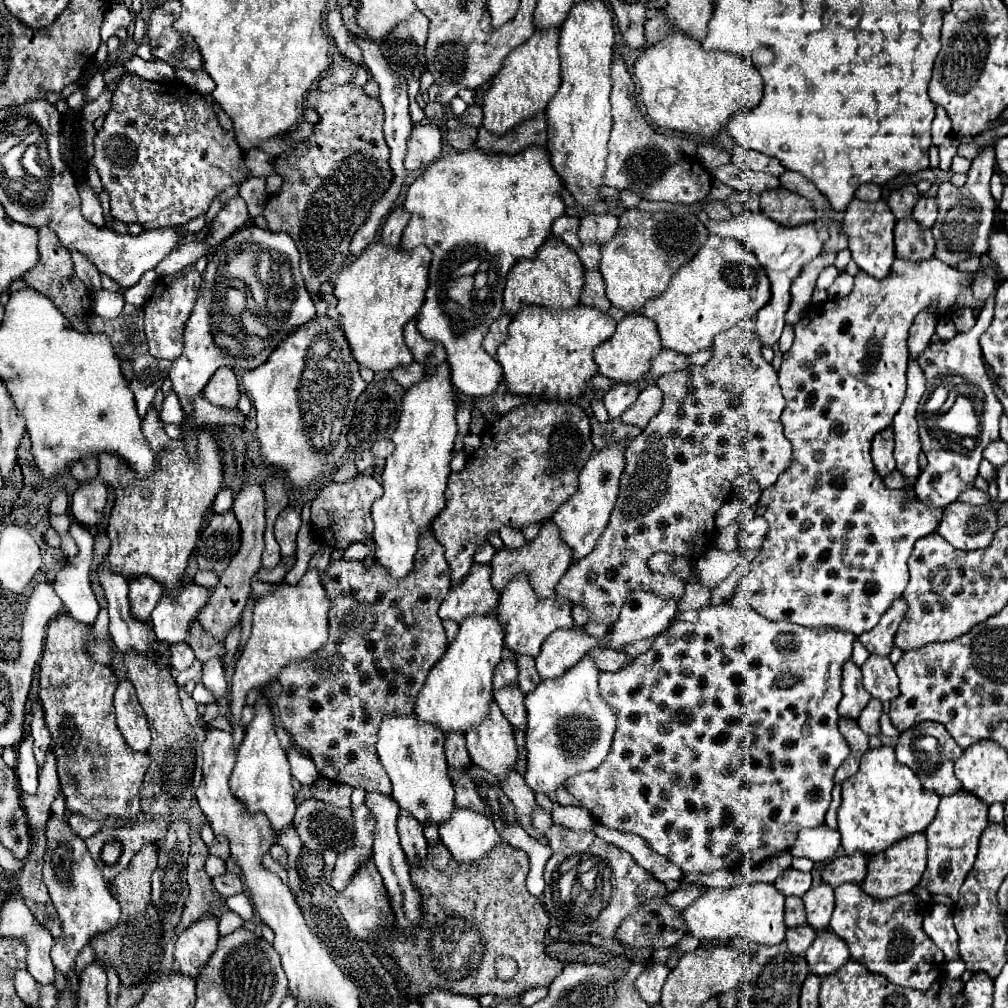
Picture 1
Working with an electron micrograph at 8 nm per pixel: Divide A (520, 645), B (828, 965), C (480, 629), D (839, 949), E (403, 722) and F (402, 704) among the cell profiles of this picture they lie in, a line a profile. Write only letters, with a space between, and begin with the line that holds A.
A
B D
C
E
F

